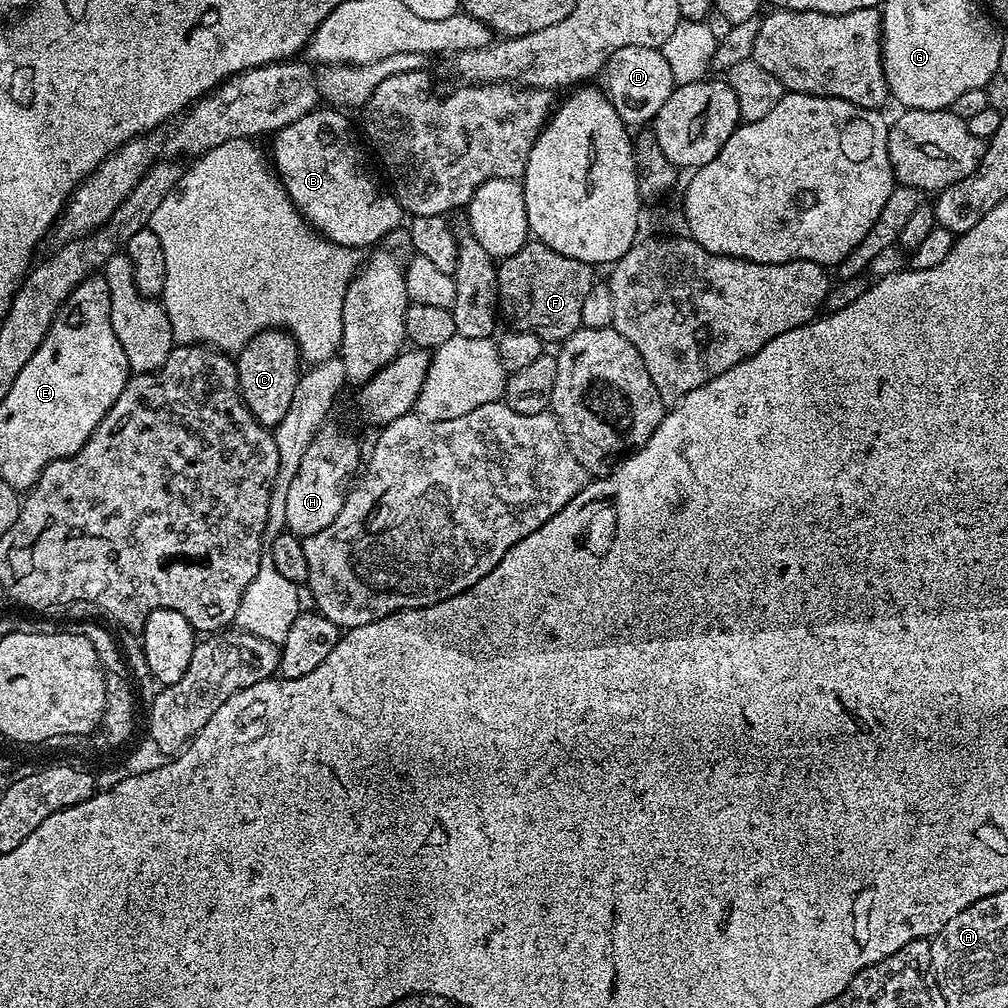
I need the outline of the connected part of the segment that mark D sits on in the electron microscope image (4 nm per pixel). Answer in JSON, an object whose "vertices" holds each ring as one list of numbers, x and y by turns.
{"vertices":[[626,46,616,50,605,65,605,78,606,94,618,116,630,128,640,128,651,123,676,87,663,51,652,47]]}

